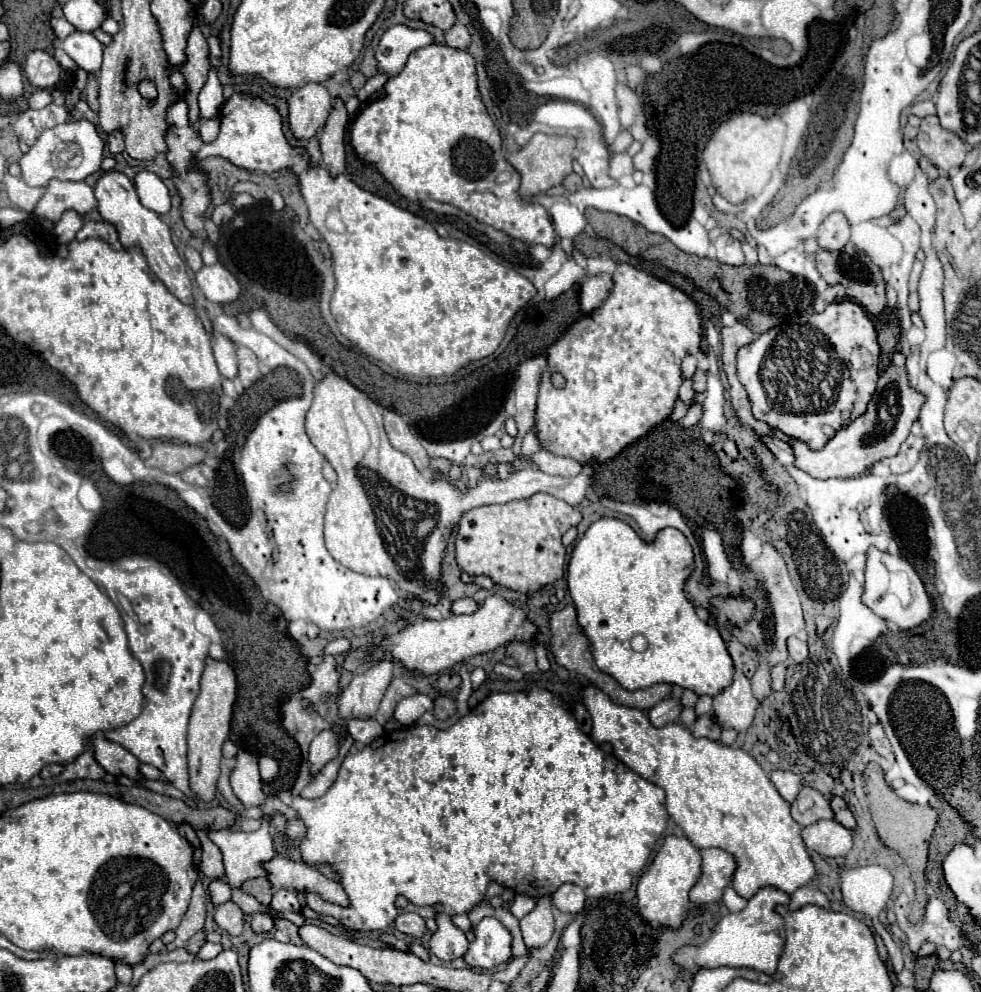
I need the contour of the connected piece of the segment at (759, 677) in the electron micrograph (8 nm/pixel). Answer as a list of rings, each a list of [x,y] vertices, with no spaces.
[[[760,661],[754,677],[752,677],[752,691],[754,691],[754,697],[758,701],[766,699],[770,693],[772,693],[772,667],[766,663],[766,661]]]

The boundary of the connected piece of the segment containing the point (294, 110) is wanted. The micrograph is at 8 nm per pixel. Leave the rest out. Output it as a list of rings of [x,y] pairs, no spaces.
[[[308,83],[288,99],[290,127],[298,139],[310,139],[326,123],[332,97],[322,83]]]

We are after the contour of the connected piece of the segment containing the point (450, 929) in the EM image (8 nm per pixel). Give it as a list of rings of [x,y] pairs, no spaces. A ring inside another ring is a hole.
[[[440,913],[436,921],[438,931],[430,939],[430,953],[434,953],[442,963],[462,957],[468,951],[466,935],[450,921],[450,915]]]

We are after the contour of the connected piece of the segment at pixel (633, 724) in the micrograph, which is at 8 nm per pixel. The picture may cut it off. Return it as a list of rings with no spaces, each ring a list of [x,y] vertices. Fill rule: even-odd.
[[[586,685],[580,691],[582,701],[592,717],[592,739],[596,743],[610,743],[614,755],[624,761],[634,773],[656,783],[666,791],[666,809],[674,823],[682,827],[684,835],[694,847],[718,847],[736,857],[736,871],[732,877],[732,887],[746,899],[750,899],[760,887],[772,885],[784,893],[794,893],[816,877],[814,863],[806,853],[804,841],[800,837],[802,827],[792,819],[788,803],[780,797],[768,773],[742,749],[728,747],[722,741],[712,741],[706,737],[694,737],[680,721],[668,723],[664,727],[654,727],[648,721],[648,713],[642,709],[630,709],[612,703],[600,689]]]

